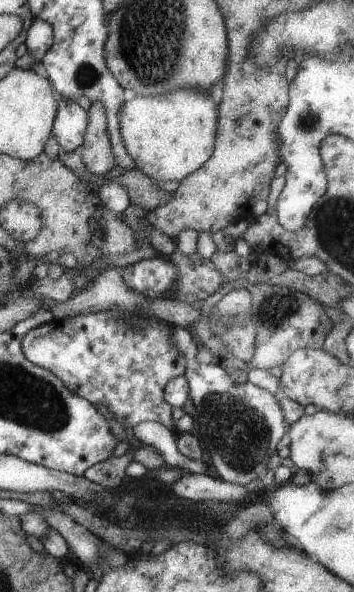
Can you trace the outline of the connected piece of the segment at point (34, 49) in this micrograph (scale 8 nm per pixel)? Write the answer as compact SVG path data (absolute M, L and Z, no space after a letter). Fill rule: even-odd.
M32 19L32 24L28 26L27 36L23 42L34 60L34 65L29 70L43 77L46 73L41 65L42 58L51 48L54 36L55 31L47 21Z

